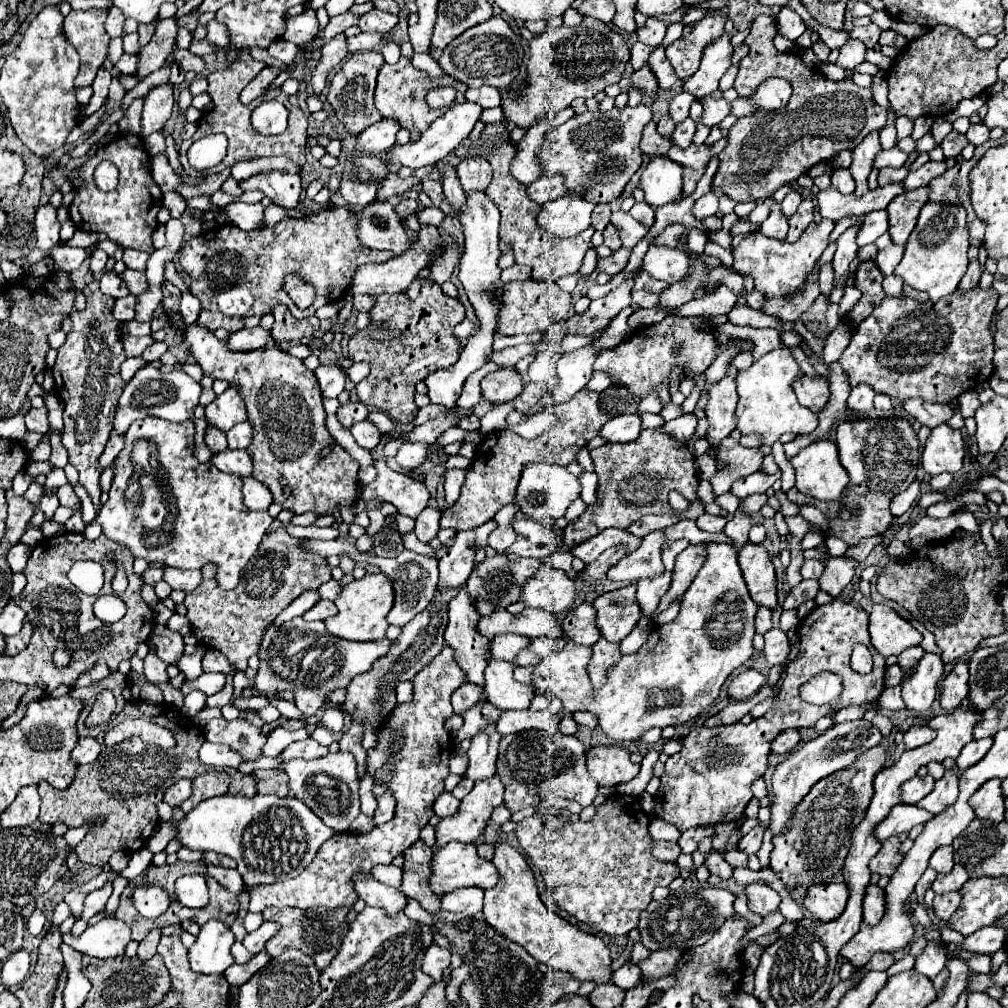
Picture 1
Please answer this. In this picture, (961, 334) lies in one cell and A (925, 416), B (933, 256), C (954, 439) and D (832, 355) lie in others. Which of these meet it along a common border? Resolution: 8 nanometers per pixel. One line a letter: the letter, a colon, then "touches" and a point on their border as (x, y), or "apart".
A: touches (927, 400)
B: touches (943, 296)
C: apart
D: touches (848, 345)

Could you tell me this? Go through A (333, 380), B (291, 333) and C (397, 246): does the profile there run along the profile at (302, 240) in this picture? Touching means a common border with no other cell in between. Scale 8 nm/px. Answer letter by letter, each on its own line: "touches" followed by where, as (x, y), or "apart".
A: apart
B: touches (290, 311)
C: touches (363, 244)

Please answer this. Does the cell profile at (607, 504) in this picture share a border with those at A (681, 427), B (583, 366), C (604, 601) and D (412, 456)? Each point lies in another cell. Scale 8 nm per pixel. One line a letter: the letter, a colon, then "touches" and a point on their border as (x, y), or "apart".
A: touches (673, 436)
B: apart
C: apart
D: apart

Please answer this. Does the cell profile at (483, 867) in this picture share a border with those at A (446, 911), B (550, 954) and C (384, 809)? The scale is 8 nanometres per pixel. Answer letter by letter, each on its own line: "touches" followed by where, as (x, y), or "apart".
A: touches (462, 887)
B: touches (498, 875)
C: apart

